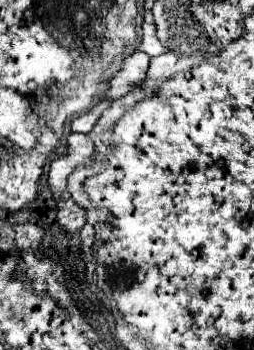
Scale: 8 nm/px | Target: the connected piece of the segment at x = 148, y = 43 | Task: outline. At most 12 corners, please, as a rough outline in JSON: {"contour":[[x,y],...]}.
{"contour":[[143,23],[137,51],[149,57],[161,55],[165,47],[155,39],[155,23]]}

